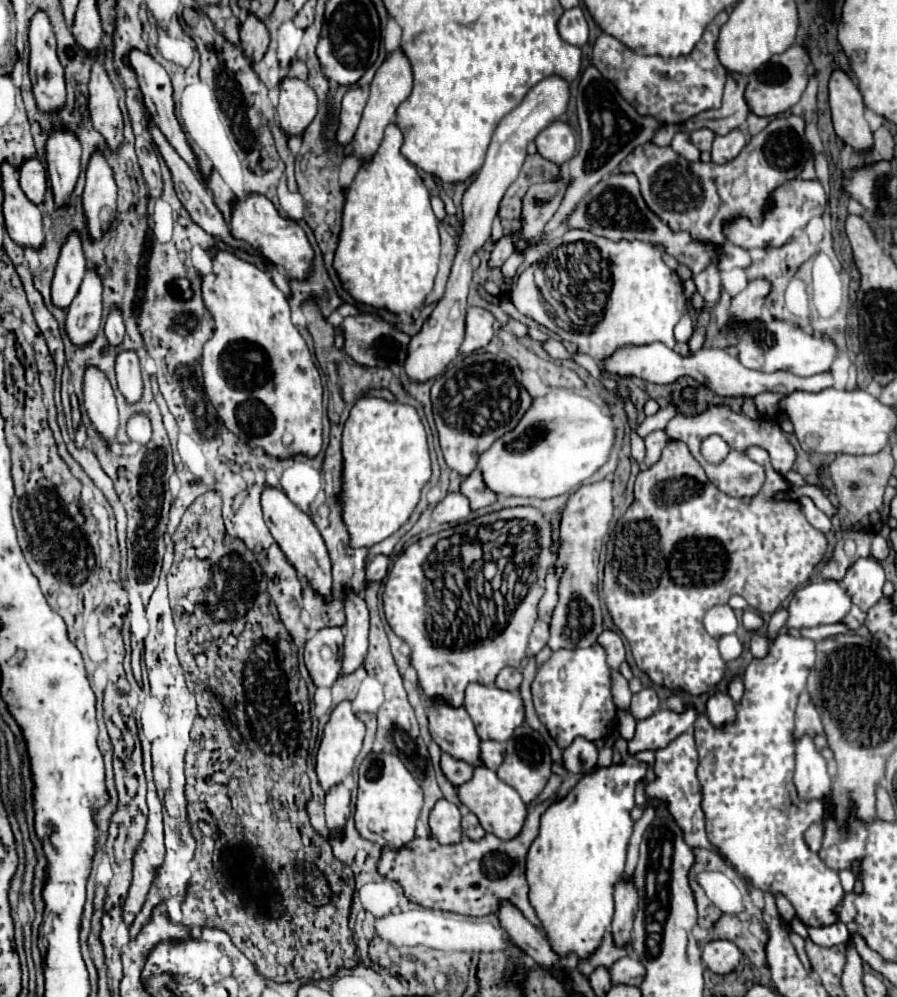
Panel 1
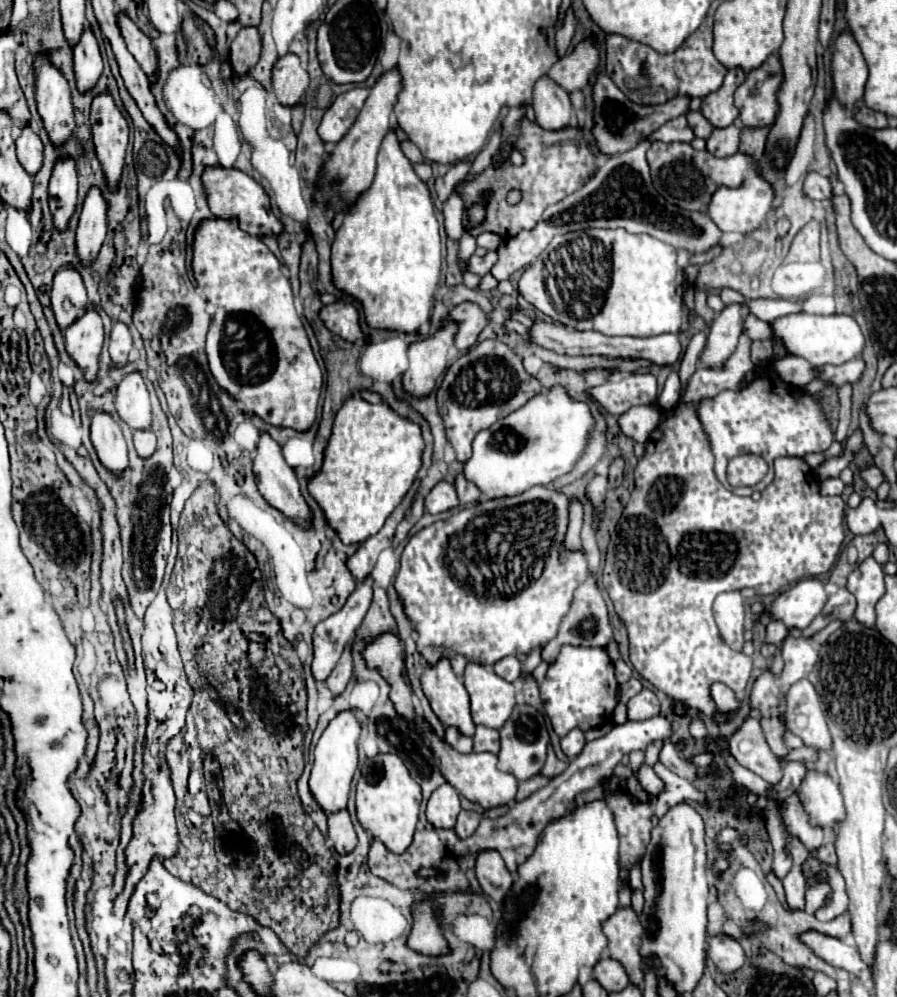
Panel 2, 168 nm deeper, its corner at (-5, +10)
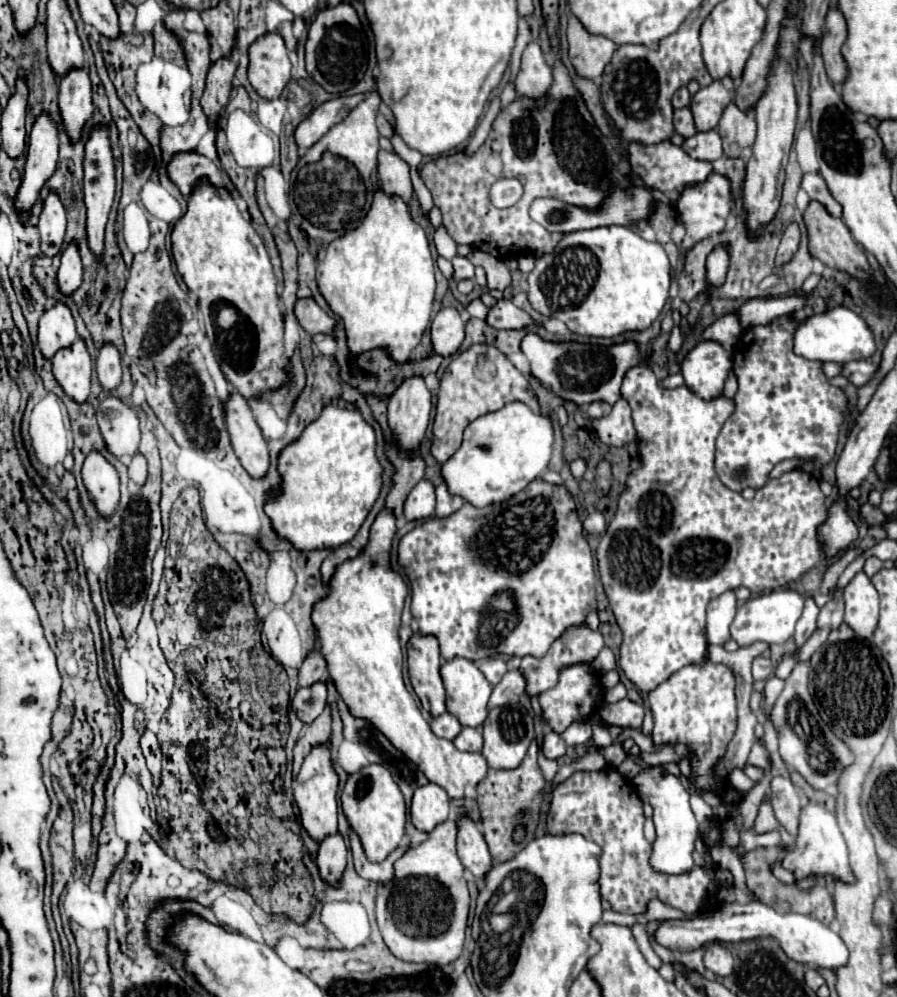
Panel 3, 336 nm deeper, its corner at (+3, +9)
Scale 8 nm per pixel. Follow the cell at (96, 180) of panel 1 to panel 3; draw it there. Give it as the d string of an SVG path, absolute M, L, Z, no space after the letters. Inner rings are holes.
M70 243L62 251L62 263L58 269L58 285L64 295L74 293L82 283L82 263L80 263L80 253L76 243Z

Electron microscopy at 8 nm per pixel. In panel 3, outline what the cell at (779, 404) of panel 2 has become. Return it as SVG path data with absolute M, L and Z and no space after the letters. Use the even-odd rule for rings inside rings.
M784 315L784 317L780 317L780 319L774 319L768 327L752 327L752 329L744 331L744 333L740 335L738 345L734 347L734 355L732 355L732 357L734 357L734 373L736 373L736 377L738 377L738 393L736 393L736 397L734 397L734 407L736 407L736 409L734 409L734 413L728 417L728 421L724 423L724 427L722 427L722 431L720 431L718 439L716 439L716 461L714 461L714 467L716 467L716 473L718 473L720 481L722 481L728 489L732 489L732 491L736 491L736 493L744 491L746 487L752 487L752 489L764 487L764 485L770 481L770 471L774 469L774 465L778 465L778 463L784 461L784 459L792 459L792 457L806 459L806 461L810 461L810 463L806 463L802 469L808 471L808 473L812 473L814 469L824 467L826 463L830 463L832 457L834 457L834 453L836 453L838 431L840 431L840 425L842 425L842 421L844 421L846 397L844 397L844 393L842 393L840 387L832 387L832 385L828 383L826 375L824 375L822 369L820 369L820 361L808 361L808 359L804 359L804 357L794 355L794 351L792 351L792 333L794 333L796 325L798 325L798 323L794 323L794 321L790 319L790 315ZM738 471L742 471L742 477L736 477Z

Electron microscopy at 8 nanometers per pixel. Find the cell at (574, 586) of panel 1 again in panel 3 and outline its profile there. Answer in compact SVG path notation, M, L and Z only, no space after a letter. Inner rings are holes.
M578 623L576 627L568 627L568 631L564 631L564 635L560 635L560 639L556 639L550 647L550 651L542 657L542 659L536 659L536 657L524 657L522 663L520 663L520 671L524 673L526 677L526 695L540 695L542 691L554 687L558 683L558 671L566 665L574 665L574 663L586 663L586 661L592 661L600 649L604 647L604 639L602 639L602 633L596 631L596 629L590 629L588 623Z

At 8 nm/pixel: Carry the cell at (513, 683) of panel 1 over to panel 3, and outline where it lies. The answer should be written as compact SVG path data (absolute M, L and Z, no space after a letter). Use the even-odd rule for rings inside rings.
M484 659L484 661L480 663L480 671L484 673L484 677L486 677L492 685L496 685L496 683L504 677L504 673L508 671L508 667L506 667L506 661L504 661L504 659Z

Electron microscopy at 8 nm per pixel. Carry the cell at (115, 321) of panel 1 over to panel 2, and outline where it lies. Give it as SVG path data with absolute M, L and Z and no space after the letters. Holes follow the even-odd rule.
M116 322L112 326L112 334L110 334L110 358L112 358L112 366L122 368L128 364L128 354L132 350L132 336L128 326L124 326L122 322Z

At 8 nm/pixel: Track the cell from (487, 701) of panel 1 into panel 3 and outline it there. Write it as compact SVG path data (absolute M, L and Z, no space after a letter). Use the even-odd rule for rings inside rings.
M454 657L440 669L446 687L446 707L462 727L480 727L488 717L492 685L468 659Z

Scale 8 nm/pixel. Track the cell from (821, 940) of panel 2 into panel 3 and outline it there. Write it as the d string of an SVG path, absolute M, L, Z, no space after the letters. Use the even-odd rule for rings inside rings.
M762 903L720 905L718 909L712 909L706 915L696 917L692 921L664 921L656 933L656 941L674 953L692 951L710 941L736 943L736 941L748 941L758 937L774 937L790 959L796 959L798 963L810 967L836 971L844 967L848 961L848 949L844 941L828 925L798 913L778 913L772 907Z

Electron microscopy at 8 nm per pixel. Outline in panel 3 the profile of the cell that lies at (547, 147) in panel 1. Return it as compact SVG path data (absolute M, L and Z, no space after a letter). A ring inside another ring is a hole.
M530 43L522 55L522 67L516 77L516 93L528 99L540 99L548 95L552 87L552 71L544 61L538 43Z

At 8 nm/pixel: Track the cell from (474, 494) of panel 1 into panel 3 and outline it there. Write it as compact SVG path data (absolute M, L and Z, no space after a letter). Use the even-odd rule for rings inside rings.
M446 483L436 487L436 517L448 517L454 511L458 511L462 505L464 505L464 499L458 495L452 495Z

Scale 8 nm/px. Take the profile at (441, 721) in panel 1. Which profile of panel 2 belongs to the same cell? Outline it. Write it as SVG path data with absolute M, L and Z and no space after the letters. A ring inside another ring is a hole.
M440 658L436 664L426 664L420 682L422 692L440 722L444 726L452 724L462 734L472 736L474 722L470 714L470 698L462 680L454 674L448 658Z

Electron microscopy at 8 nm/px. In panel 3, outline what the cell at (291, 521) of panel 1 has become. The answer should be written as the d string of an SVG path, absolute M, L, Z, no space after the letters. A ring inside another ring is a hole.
M234 393L226 405L224 417L232 439L232 447L242 467L254 479L266 477L270 469L268 443L256 423L256 417L252 415L252 407L248 407L248 401L242 395Z

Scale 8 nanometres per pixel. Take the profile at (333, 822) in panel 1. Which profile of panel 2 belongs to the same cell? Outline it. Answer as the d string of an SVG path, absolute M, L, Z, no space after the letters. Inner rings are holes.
M340 810L338 814L332 814L332 818L328 818L328 836L334 840L334 850L338 854L350 854L354 850L358 840L346 810Z

